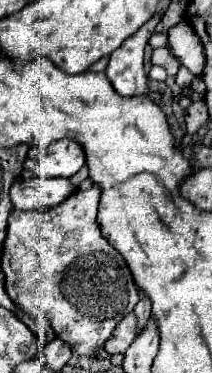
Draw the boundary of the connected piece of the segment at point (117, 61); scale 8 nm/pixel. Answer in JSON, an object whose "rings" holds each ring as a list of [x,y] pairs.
{"rings":[[[150,19],[144,27],[140,27],[122,47],[118,47],[110,55],[110,63],[106,67],[106,75],[112,83],[112,87],[120,95],[140,95],[148,93],[148,77],[144,73],[144,67],[140,65],[140,51],[144,51],[150,35],[154,33],[154,27],[160,19]]]}

